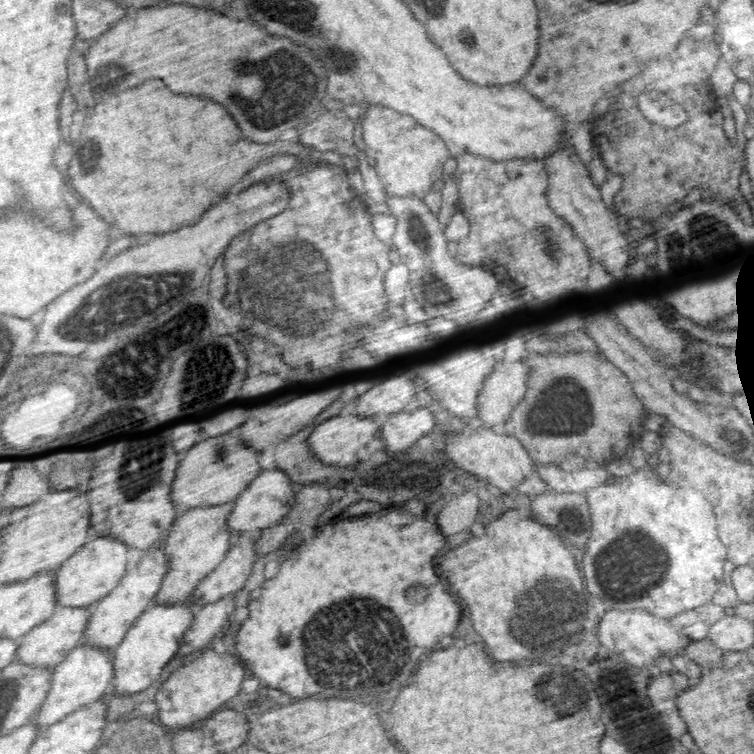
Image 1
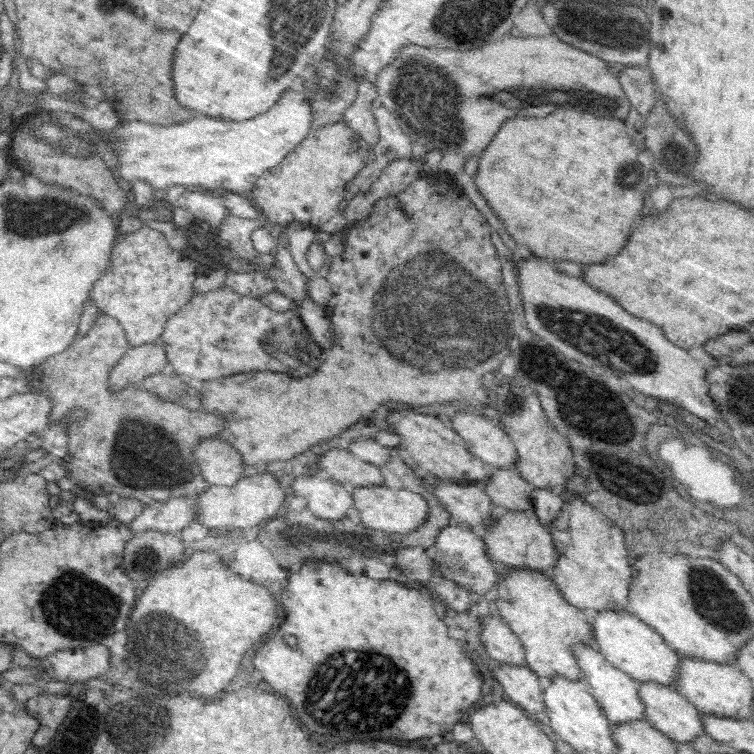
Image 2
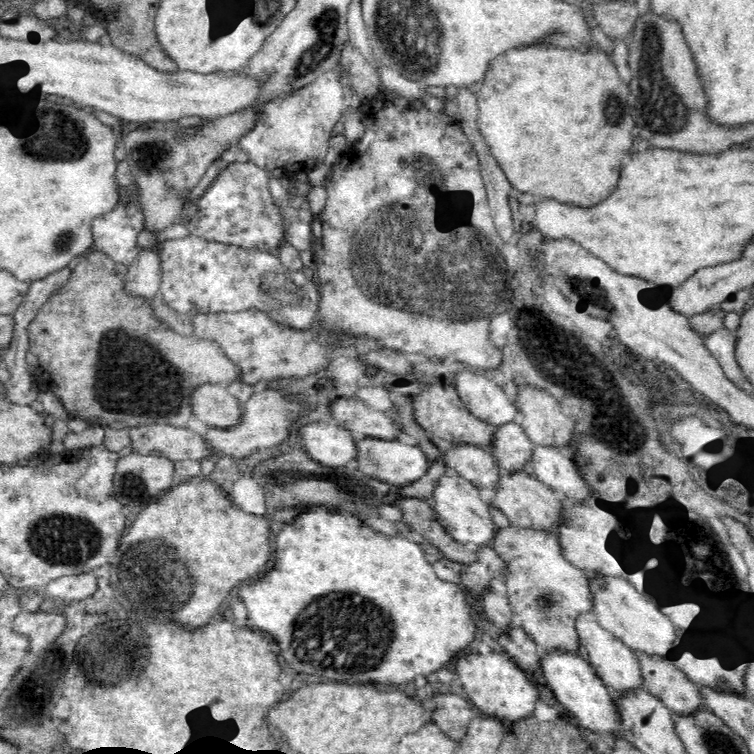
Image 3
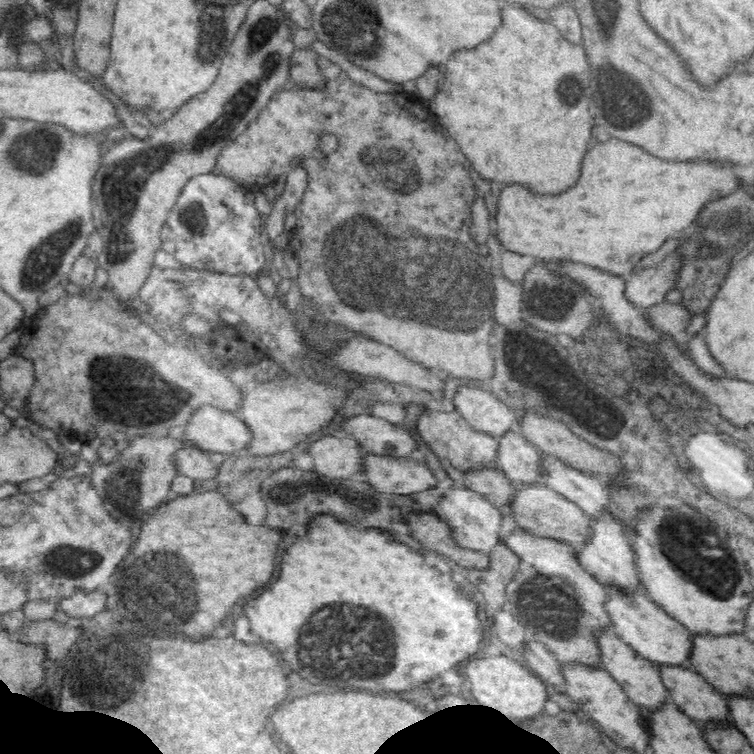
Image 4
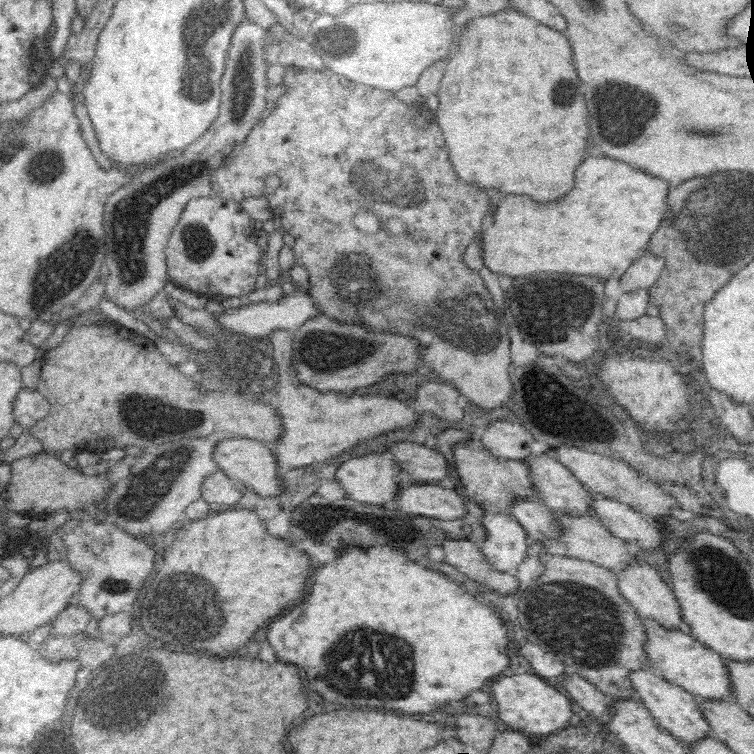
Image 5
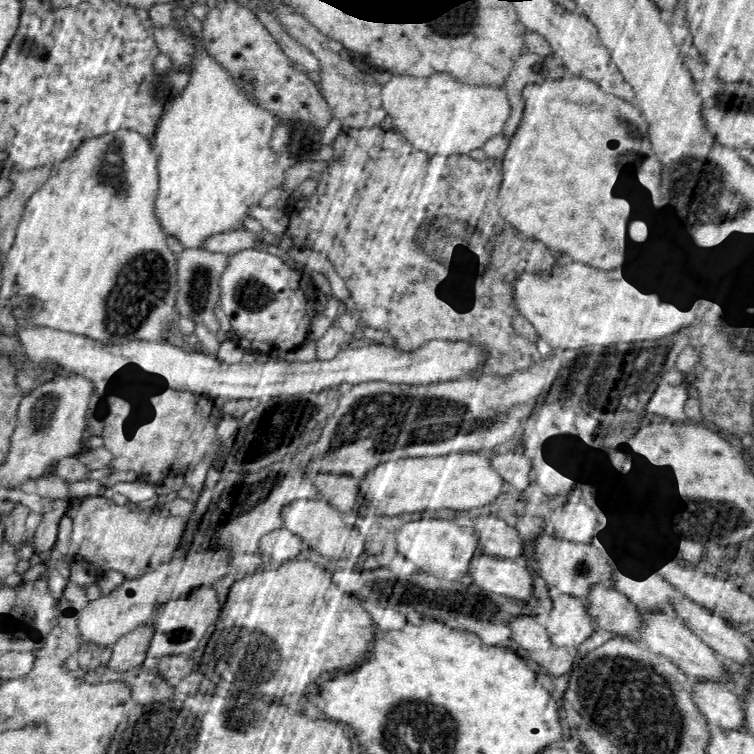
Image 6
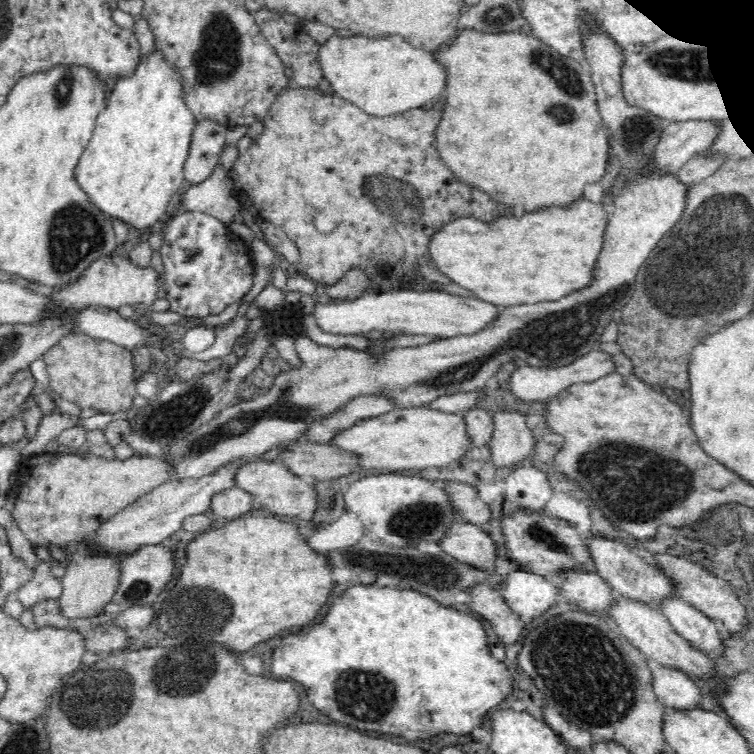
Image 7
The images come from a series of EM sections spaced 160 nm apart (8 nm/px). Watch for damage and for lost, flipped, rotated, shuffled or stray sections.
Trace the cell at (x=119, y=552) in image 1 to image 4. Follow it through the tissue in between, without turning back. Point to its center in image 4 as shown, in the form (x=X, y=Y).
(x=638, y=621)

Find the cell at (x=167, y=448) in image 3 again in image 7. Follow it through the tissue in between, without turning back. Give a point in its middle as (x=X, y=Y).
(x=233, y=503)

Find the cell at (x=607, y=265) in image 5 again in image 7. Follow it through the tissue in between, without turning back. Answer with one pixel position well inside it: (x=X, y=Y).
(x=512, y=262)

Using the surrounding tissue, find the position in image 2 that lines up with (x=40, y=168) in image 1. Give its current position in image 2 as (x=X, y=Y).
(x=690, y=205)

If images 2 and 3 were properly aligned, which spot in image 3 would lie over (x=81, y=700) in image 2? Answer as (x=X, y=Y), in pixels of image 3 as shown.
(x=64, y=634)

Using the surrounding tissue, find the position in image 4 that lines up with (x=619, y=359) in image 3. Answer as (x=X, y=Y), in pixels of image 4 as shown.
(x=605, y=352)

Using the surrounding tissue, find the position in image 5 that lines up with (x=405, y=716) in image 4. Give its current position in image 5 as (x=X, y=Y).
(x=429, y=736)

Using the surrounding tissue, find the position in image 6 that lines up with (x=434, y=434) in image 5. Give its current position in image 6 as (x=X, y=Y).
(x=493, y=504)

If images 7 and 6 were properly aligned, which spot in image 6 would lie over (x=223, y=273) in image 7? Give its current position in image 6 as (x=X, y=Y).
(x=274, y=313)

